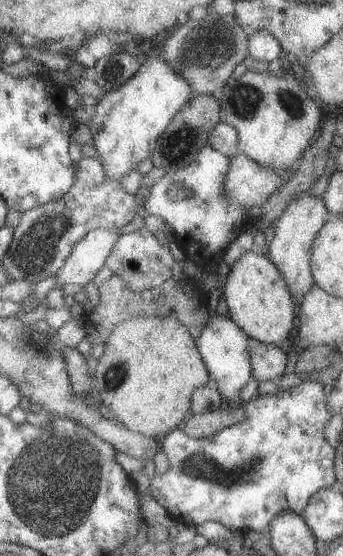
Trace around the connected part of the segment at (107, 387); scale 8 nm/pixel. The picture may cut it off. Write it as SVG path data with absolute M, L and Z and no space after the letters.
M138 316L115 327L104 344L104 355L98 359L93 382L101 405L110 409L113 420L138 435L160 441L181 427L190 414L214 411L225 403L221 393L211 383L209 371L188 328L168 318Z

